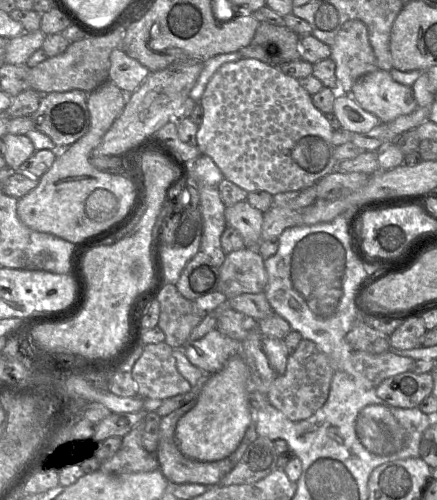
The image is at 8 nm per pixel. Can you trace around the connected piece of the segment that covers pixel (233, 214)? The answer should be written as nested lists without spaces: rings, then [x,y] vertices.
[[[244,200],[225,208],[225,220],[239,232],[246,248],[258,246],[263,222],[261,211]]]

